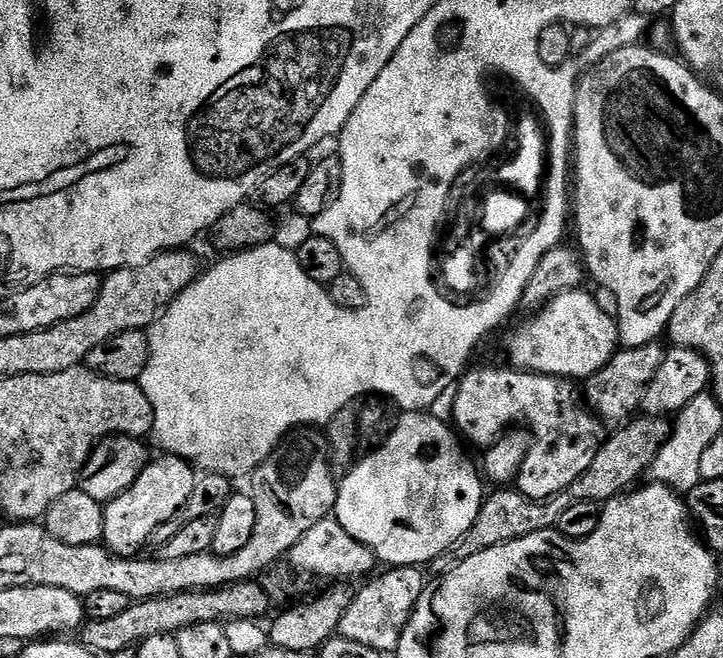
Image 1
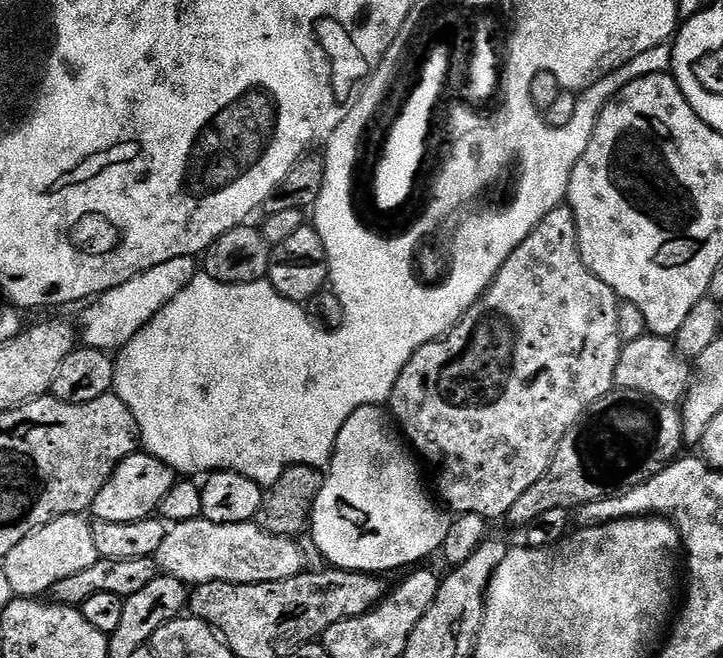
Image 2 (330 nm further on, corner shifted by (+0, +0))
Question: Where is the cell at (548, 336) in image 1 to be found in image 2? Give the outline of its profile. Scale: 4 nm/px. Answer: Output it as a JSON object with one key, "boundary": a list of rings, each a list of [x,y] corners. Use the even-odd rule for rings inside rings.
{"boundary":[[[645,334],[634,342],[624,344],[620,349],[616,388],[625,392],[637,392],[650,400],[663,404],[679,405],[694,379],[689,361],[676,351],[675,343],[666,336]]]}

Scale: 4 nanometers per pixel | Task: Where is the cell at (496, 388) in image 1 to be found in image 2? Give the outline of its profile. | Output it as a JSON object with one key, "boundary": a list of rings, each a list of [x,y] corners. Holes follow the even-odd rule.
{"boundary":[[[561,206],[554,210],[552,208],[544,213],[536,229],[516,247],[514,254],[510,254],[510,258],[506,258],[506,262],[492,279],[492,285],[481,294],[476,305],[456,323],[456,327],[448,335],[430,341],[412,355],[392,391],[390,412],[405,441],[419,453],[422,460],[422,455],[424,455],[423,463],[425,465],[428,463],[436,471],[437,489],[435,488],[435,491],[437,493],[440,491],[444,495],[443,503],[453,513],[461,516],[476,514],[485,516],[489,522],[496,522],[499,516],[500,519],[507,517],[510,506],[514,506],[514,502],[518,502],[518,498],[522,498],[522,494],[526,494],[526,490],[530,490],[530,486],[534,486],[534,482],[538,482],[546,474],[546,470],[550,470],[550,462],[554,458],[562,438],[566,438],[566,434],[571,428],[584,419],[589,409],[599,405],[600,399],[607,392],[616,388],[616,371],[622,347],[622,341],[618,334],[620,306],[621,301],[616,292],[610,290],[610,286],[606,286],[606,282],[598,279],[588,269],[586,262],[582,262],[582,254],[578,246],[576,219],[572,209],[567,206]]]}

